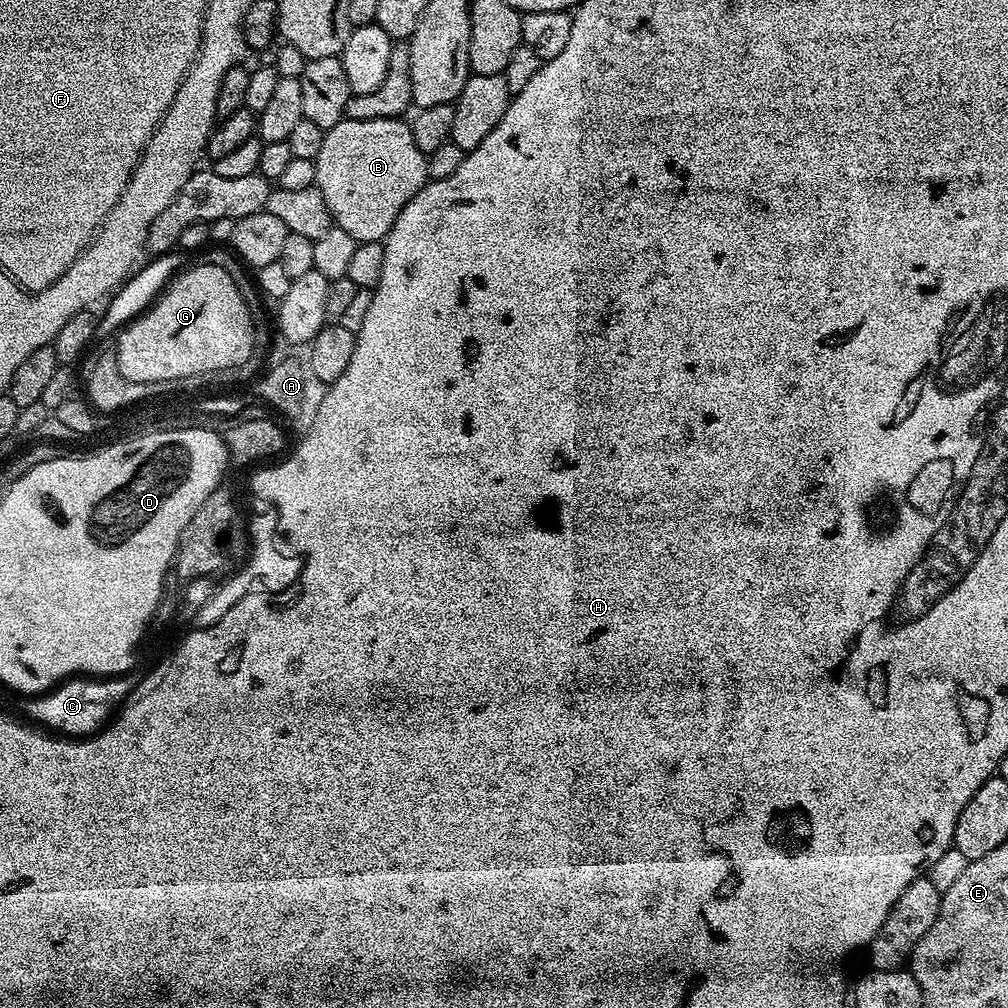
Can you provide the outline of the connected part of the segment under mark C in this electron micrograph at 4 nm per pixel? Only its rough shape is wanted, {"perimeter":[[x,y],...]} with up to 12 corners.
{"perimeter":[[77,670],[25,699],[29,721],[68,738],[95,733],[144,675]]}

